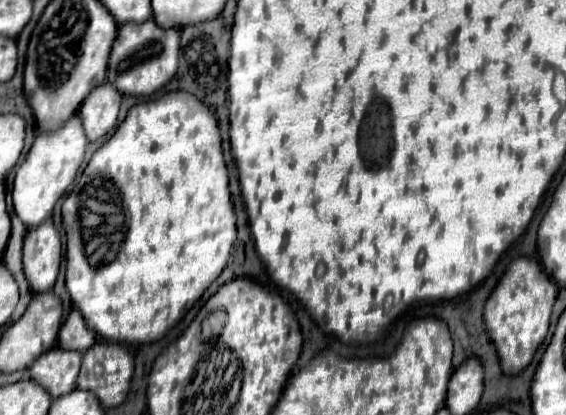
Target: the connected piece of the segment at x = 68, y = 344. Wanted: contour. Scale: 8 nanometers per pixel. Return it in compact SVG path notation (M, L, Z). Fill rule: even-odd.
M72 309L66 323L60 329L58 345L68 351L86 353L86 349L90 349L90 345L94 345L94 343L96 343L96 333L86 327L78 309Z

